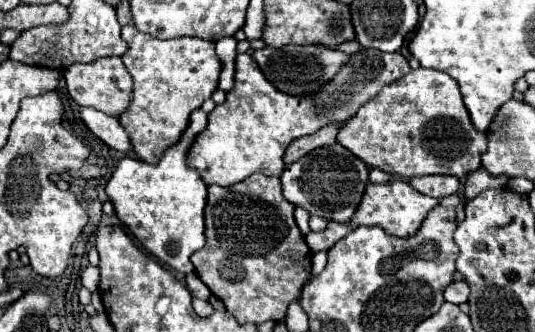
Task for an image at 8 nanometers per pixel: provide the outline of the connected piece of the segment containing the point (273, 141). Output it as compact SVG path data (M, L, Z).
M361 49L359 53L355 53L351 57L351 61L341 67L341 71L333 77L333 81L319 91L315 97L289 97L281 91L277 91L261 73L259 65L255 63L255 59L249 53L239 53L237 55L237 69L235 69L235 87L227 93L225 103L217 105L211 113L209 113L209 125L203 133L197 135L193 147L189 149L189 163L191 167L195 167L199 171L199 175L205 179L207 185L221 185L221 187L229 187L235 185L239 181L243 181L245 177L249 177L251 173L263 173L269 177L279 177L285 169L285 161L283 161L283 153L287 149L287 145L303 135L311 135L317 129L321 129L323 125L327 125L329 121L339 121L345 123L353 113L357 113L357 109L367 103L371 97L375 97L381 87L393 83L395 79L407 75L409 63L405 59L403 53L383 53L383 51L373 51L373 49Z

